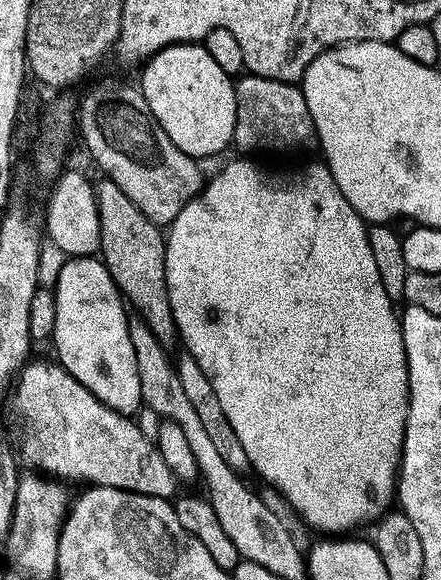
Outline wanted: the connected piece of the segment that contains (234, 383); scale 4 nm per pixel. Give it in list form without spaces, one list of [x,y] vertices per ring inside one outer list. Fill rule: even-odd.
[[[235,157],[232,163],[227,163],[215,176],[206,180],[202,191],[196,195],[181,213],[169,224],[169,230],[165,235],[167,252],[165,253],[165,269],[167,270],[167,292],[169,293],[169,305],[173,309],[175,318],[175,329],[181,343],[184,343],[186,354],[192,355],[201,365],[201,373],[209,377],[209,385],[213,385],[213,393],[217,393],[217,401],[225,413],[229,425],[233,425],[233,430],[237,432],[237,437],[245,449],[245,457],[249,457],[251,471],[259,474],[271,487],[276,487],[283,494],[283,499],[312,527],[315,531],[323,531],[324,536],[339,537],[344,533],[351,533],[354,527],[359,527],[362,523],[374,524],[383,518],[392,506],[397,495],[397,476],[399,473],[399,460],[403,457],[403,438],[405,437],[405,421],[407,420],[407,358],[405,357],[405,345],[403,344],[403,325],[397,311],[394,311],[393,301],[382,285],[381,276],[377,273],[376,262],[373,261],[373,252],[367,240],[368,224],[360,217],[356,211],[351,210],[351,206],[345,201],[341,189],[333,181],[333,173],[329,170],[326,162],[311,163],[303,171],[303,179],[299,175],[291,175],[287,183],[279,175],[266,175],[259,167],[254,167],[251,163],[246,163],[246,158]]]

